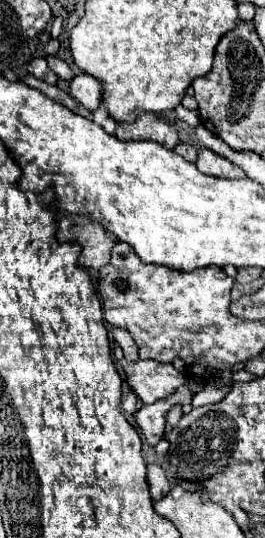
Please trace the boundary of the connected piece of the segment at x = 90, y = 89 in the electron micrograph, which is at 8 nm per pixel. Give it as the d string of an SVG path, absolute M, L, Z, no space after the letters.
M80 72L76 74L70 82L68 82L68 92L70 96L82 104L84 108L88 108L90 112L96 110L100 106L100 84L96 82L96 78Z

